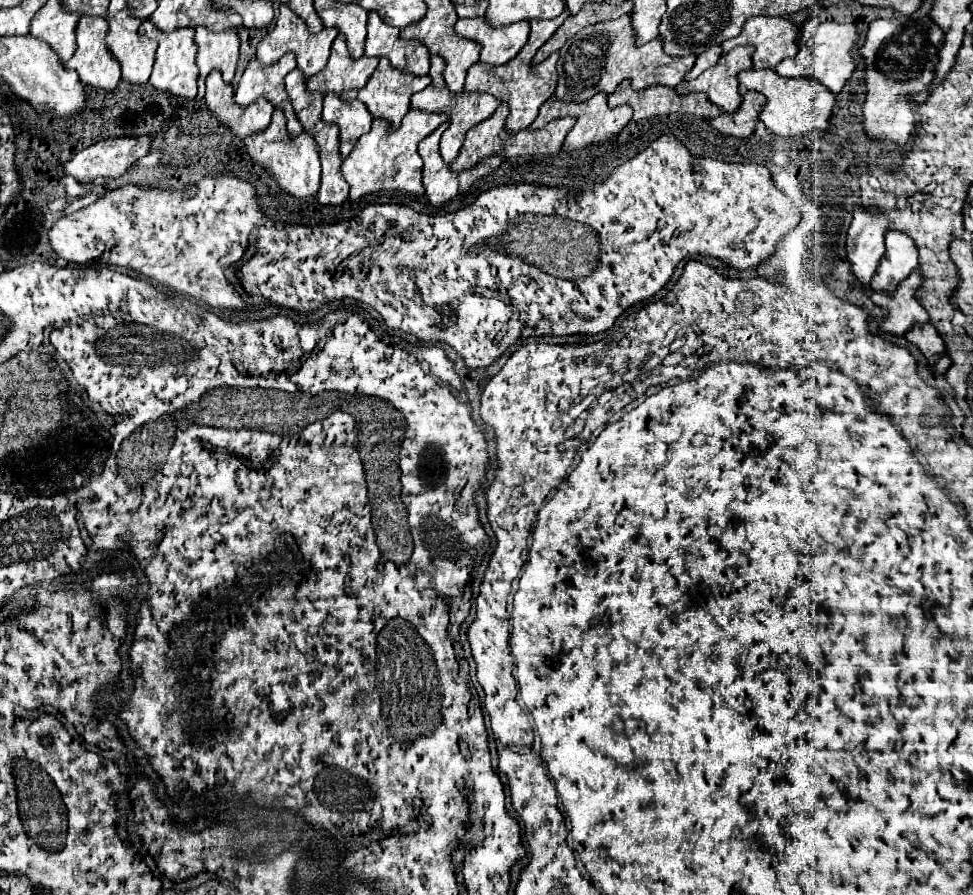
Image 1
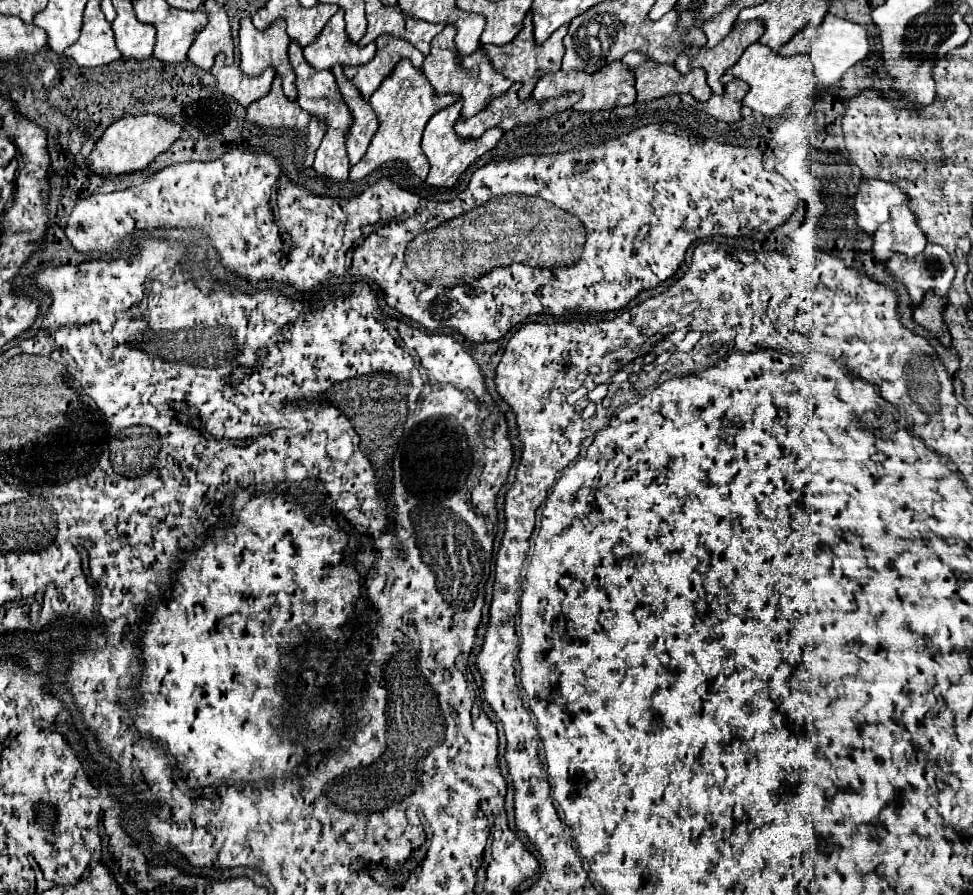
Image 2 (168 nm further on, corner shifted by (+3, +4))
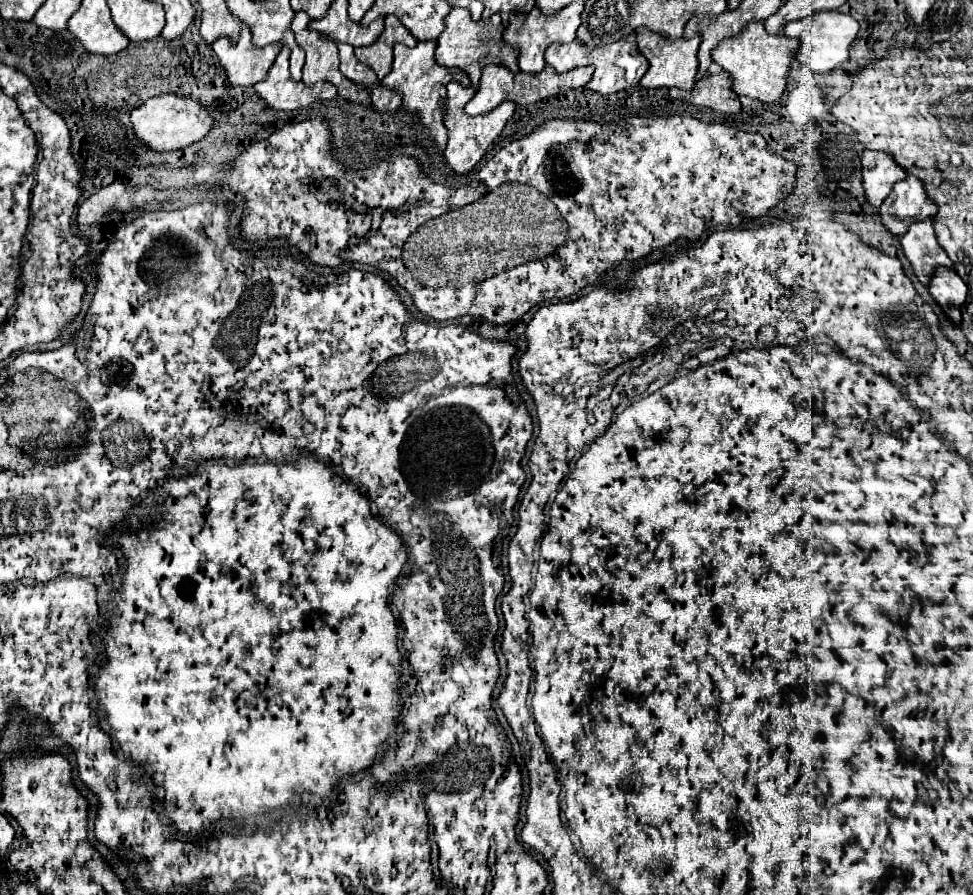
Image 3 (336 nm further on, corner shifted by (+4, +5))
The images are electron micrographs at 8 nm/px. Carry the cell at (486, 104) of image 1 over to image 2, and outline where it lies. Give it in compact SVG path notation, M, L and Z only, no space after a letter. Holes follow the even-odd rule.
M446 26L432 40L432 50L426 56L426 60L422 64L422 70L424 70L426 78L430 80L430 84L434 86L436 94L454 92L454 94L458 94L458 96L464 98L462 116L468 118L468 116L474 116L476 112L480 112L494 96L504 94L514 82L508 80L506 76L502 76L498 70L494 70L488 54L484 54L484 44L478 44L476 52L472 52L468 58L458 58L454 36L456 36L456 28L454 26Z

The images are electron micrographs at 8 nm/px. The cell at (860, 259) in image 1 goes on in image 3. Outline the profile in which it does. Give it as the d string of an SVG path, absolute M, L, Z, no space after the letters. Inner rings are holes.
M865 151L861 165L863 165L865 197L867 203L873 207L879 207L885 201L885 197L891 193L893 185L907 177L907 173L891 161L889 153Z

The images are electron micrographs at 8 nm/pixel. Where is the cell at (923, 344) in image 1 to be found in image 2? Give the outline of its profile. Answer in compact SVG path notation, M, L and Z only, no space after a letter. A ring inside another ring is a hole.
M926 292L922 304L914 310L914 322L924 326L946 348L950 348L950 334L944 324L944 302L948 302L944 296L936 296L932 292Z

